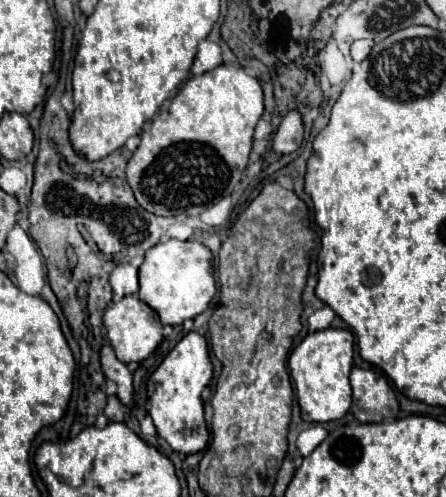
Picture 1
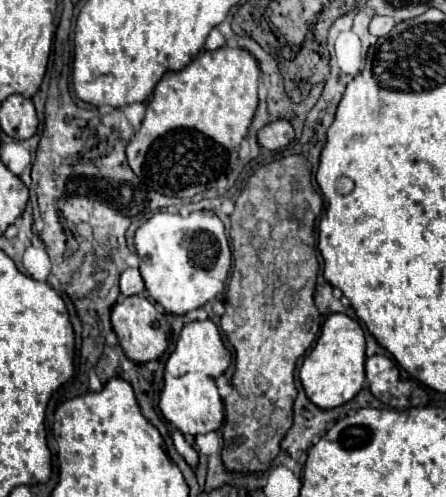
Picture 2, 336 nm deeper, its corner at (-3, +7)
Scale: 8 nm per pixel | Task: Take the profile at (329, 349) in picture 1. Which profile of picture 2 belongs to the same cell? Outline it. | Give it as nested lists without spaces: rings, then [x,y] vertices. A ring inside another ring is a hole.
[[[344,313],[330,315],[320,331],[320,337],[300,367],[300,381],[312,403],[320,409],[332,409],[348,403],[364,385],[364,331],[358,321]]]

